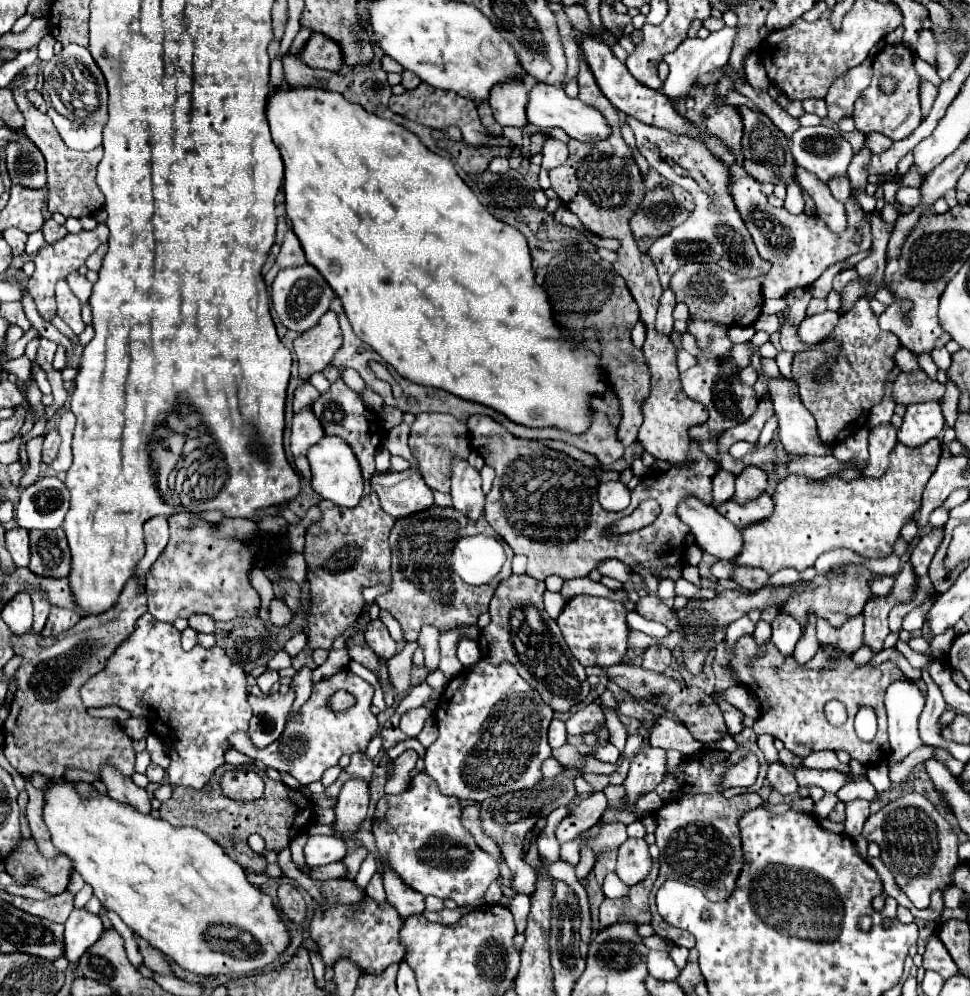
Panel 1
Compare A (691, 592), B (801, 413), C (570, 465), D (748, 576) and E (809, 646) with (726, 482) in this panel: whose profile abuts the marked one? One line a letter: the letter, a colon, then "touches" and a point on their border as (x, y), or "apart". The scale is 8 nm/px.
A: apart
B: apart
C: touches (712, 486)
D: apart
E: apart

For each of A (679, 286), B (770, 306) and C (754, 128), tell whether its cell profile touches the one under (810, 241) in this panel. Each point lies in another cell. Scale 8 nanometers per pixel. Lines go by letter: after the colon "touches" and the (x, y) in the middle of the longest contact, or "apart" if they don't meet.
A: touches (761, 287)
B: touches (772, 298)
C: touches (749, 174)

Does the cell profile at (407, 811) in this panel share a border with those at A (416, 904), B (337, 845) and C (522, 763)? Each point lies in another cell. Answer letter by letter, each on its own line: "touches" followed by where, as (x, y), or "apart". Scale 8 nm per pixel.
A: touches (403, 881)
B: apart
C: touches (439, 787)

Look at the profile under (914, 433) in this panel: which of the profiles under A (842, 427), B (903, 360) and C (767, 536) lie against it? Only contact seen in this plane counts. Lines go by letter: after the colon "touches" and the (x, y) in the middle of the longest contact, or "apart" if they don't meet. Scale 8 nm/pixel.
A: apart
B: apart
C: touches (916, 446)

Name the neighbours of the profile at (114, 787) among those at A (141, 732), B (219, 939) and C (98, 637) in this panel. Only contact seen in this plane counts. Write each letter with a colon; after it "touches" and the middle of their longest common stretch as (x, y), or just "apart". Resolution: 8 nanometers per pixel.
A: apart
B: touches (127, 804)
C: touches (116, 769)

